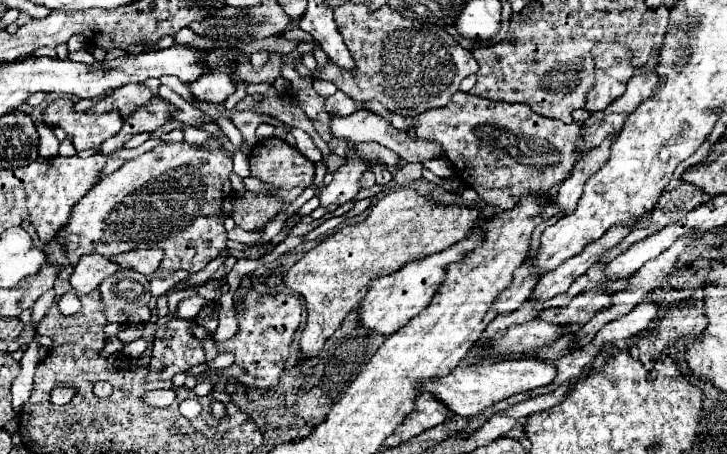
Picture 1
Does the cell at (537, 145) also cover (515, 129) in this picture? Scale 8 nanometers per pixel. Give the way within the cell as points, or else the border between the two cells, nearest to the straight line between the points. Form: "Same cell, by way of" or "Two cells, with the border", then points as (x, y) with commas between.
Same cell, by way of (526, 138)

